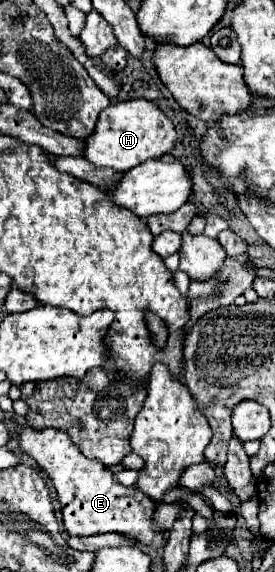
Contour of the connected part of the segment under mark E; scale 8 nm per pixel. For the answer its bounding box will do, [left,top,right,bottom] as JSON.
[20,426,166,550]

